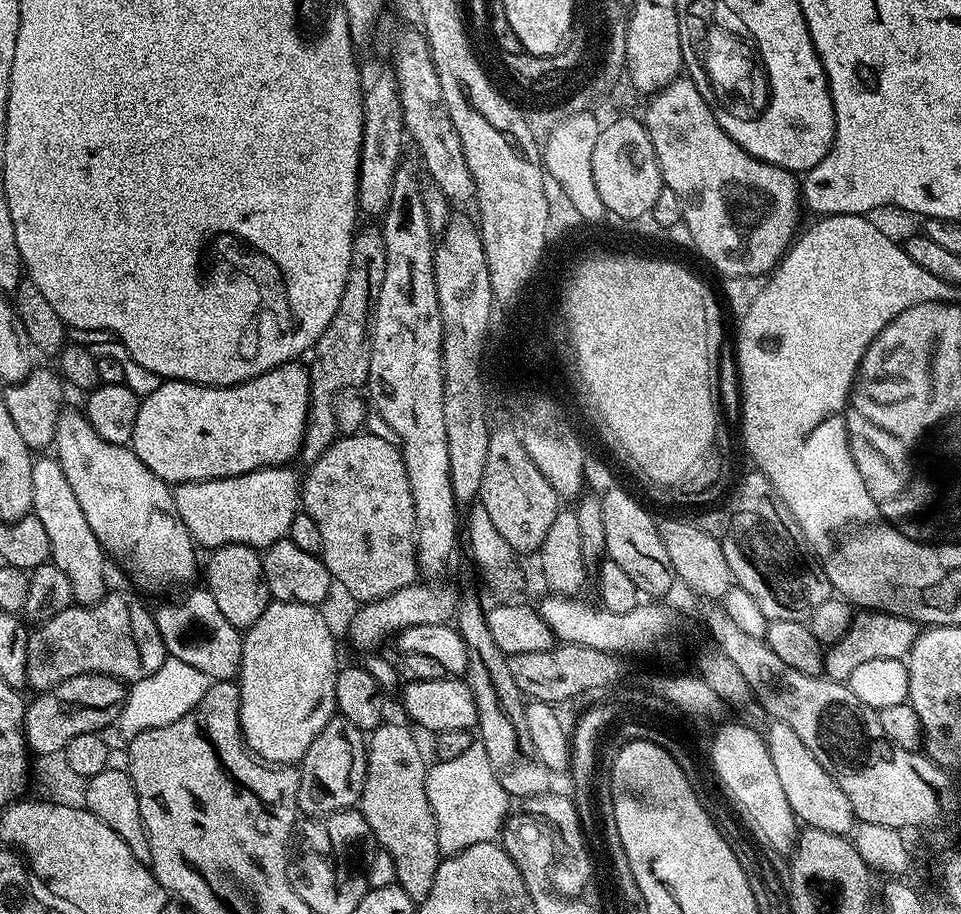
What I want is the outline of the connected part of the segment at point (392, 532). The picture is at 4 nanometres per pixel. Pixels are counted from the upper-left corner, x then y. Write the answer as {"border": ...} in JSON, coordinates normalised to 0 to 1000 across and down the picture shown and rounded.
{"border":[[[355,476],[335,501],[319,513],[320,523],[318,521],[314,527],[314,556],[331,571],[337,598],[335,612],[347,636],[353,642],[355,639],[370,659],[382,659],[396,656],[434,638],[433,559],[419,495],[405,479],[376,476]]]}

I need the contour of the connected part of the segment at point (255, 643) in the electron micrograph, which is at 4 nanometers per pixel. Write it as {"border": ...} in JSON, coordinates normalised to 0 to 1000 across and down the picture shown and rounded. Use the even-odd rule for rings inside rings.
{"border":[[[283,656],[279,666],[253,693],[254,706],[252,707],[252,729],[248,747],[250,749],[250,799],[254,802],[255,815],[272,833],[278,834],[283,838],[304,838],[309,834],[315,833],[318,821],[331,807],[331,803],[345,789],[345,784],[351,782],[350,760],[348,751],[350,749],[350,736],[352,725],[350,726],[350,700],[345,697],[345,687],[341,684],[339,675],[333,671],[334,666],[328,661],[315,661],[314,659],[298,659],[297,656]]]}

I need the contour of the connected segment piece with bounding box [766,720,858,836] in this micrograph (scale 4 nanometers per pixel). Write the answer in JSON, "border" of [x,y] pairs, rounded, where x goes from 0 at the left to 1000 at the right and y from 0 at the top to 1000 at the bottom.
{"border":[[[803,788],[800,793],[797,809],[801,821],[801,830],[805,833],[805,844],[810,846],[814,865],[818,869],[818,877],[822,877],[822,886],[826,886],[829,898],[843,906],[860,908],[860,912],[882,915],[891,906],[893,898],[884,882],[884,876],[880,874],[880,869],[876,869],[875,862],[872,861],[872,856],[868,856],[868,851],[864,851],[864,847],[860,847],[860,842],[855,842],[851,829],[847,829],[847,825],[843,825],[843,819],[836,814],[835,807],[830,807],[828,800],[822,794],[818,794],[818,790]]]}

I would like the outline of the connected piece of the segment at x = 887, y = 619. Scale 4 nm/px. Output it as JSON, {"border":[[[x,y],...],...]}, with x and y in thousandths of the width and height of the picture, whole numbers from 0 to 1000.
{"border":[[[895,667],[888,673],[887,684],[857,714],[856,739],[863,744],[881,746],[884,737],[889,737],[897,724],[905,724],[909,720],[930,720],[941,722],[947,716],[955,695],[952,678],[944,678],[941,674],[931,674],[925,670]]]}

